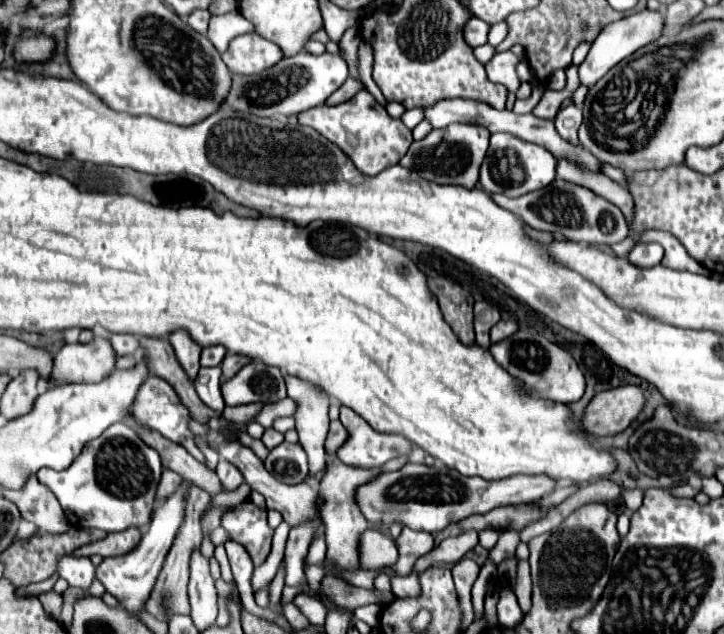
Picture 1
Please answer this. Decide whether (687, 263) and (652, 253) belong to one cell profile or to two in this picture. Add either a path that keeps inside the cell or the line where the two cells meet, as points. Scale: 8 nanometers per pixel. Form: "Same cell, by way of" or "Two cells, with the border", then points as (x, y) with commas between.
Two cells, with the border (636, 243), (649, 244), (649, 242), (658, 242), (664, 248), (664, 256), (660, 265)

